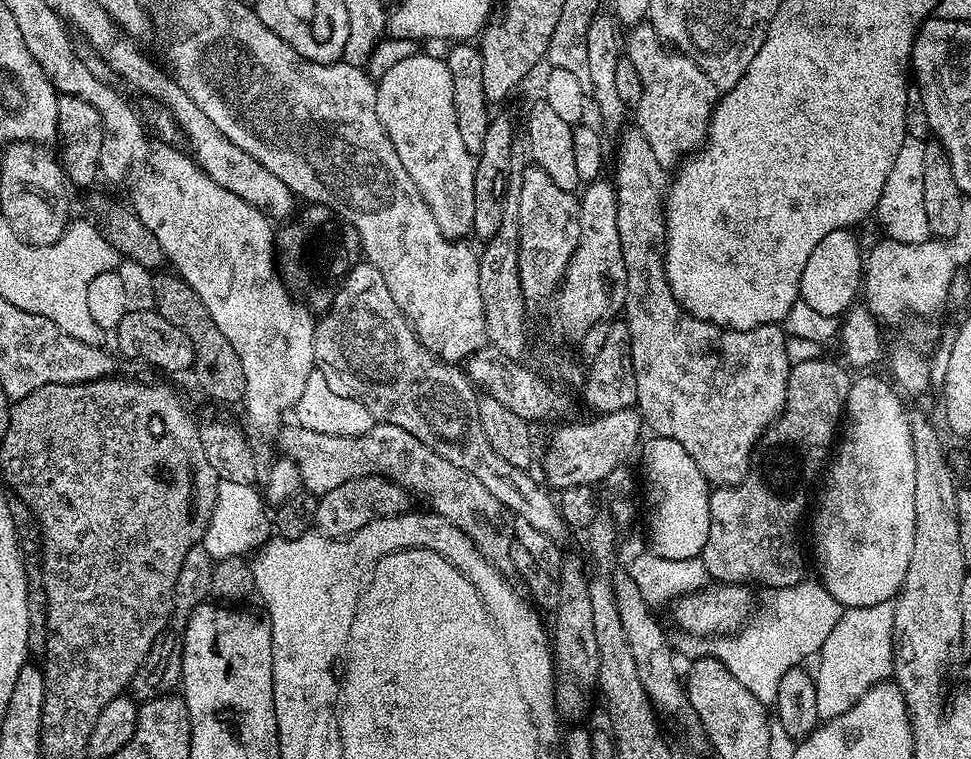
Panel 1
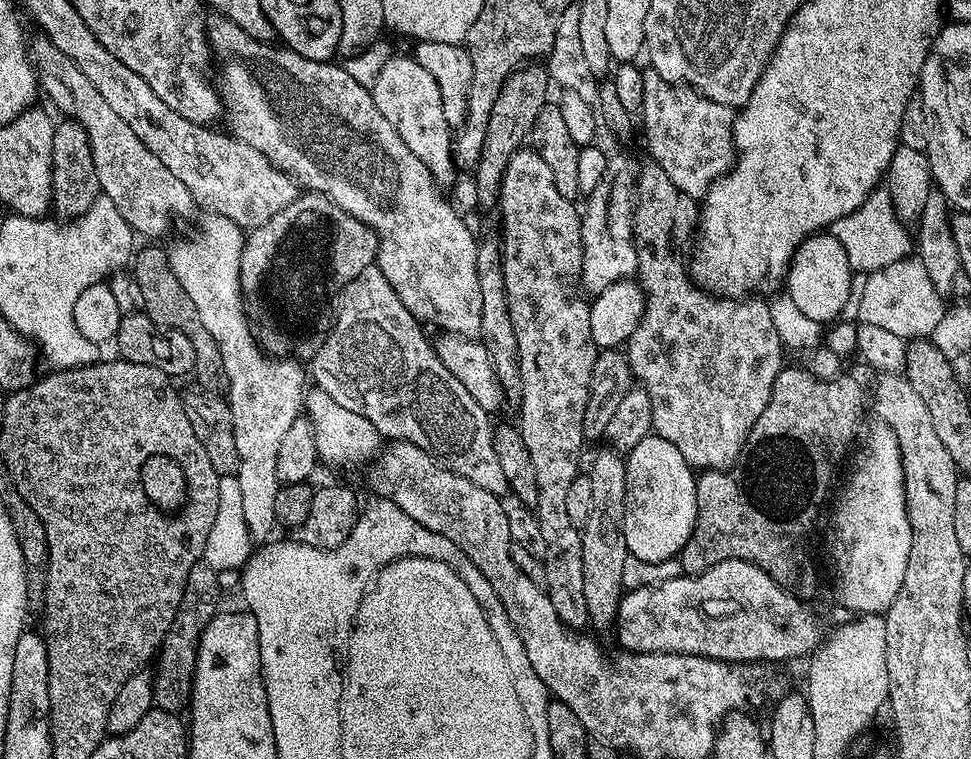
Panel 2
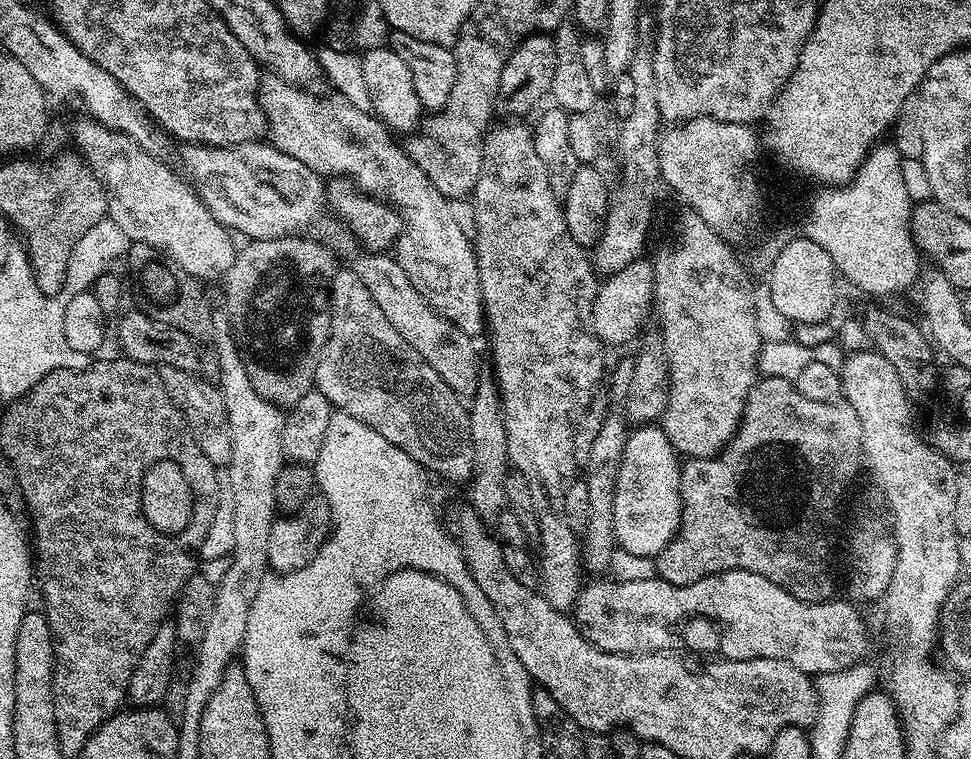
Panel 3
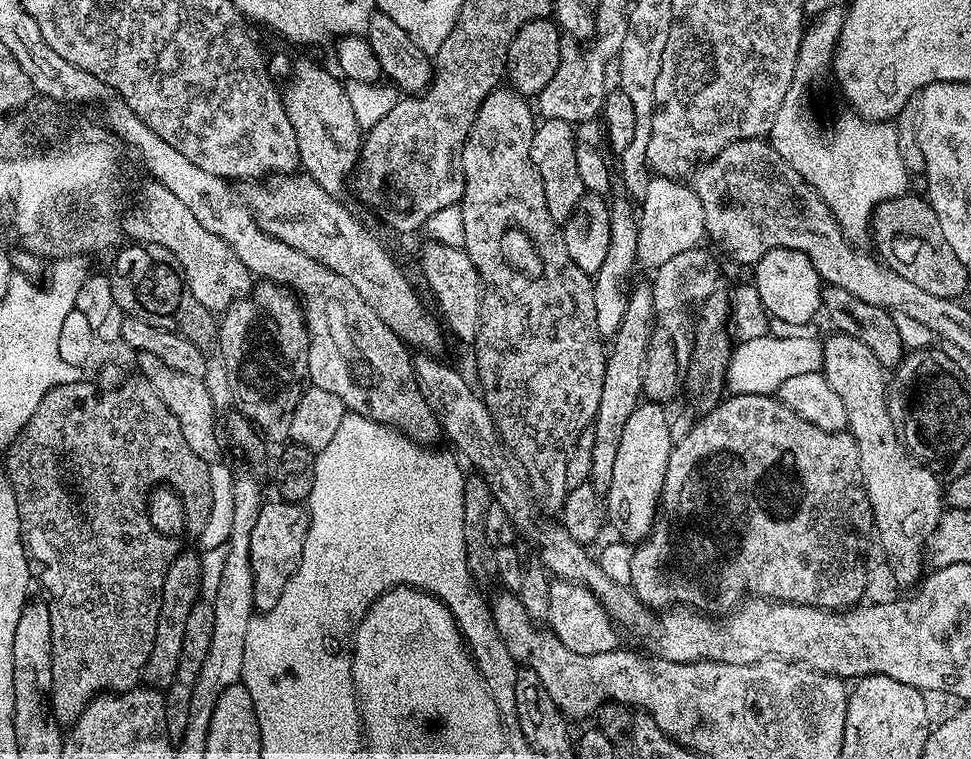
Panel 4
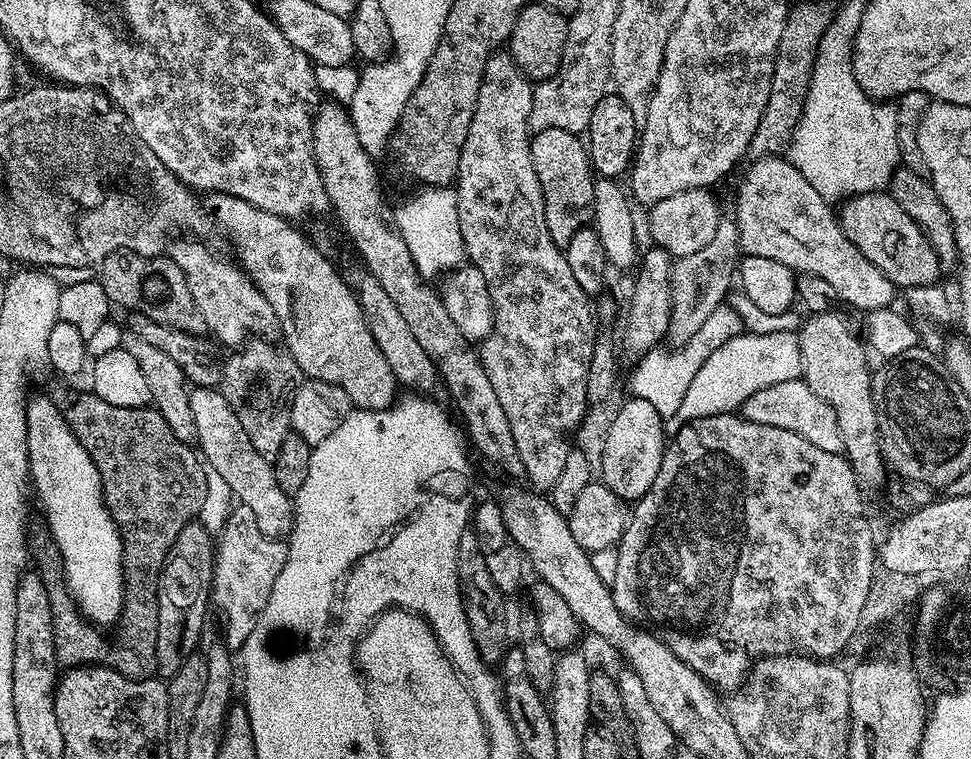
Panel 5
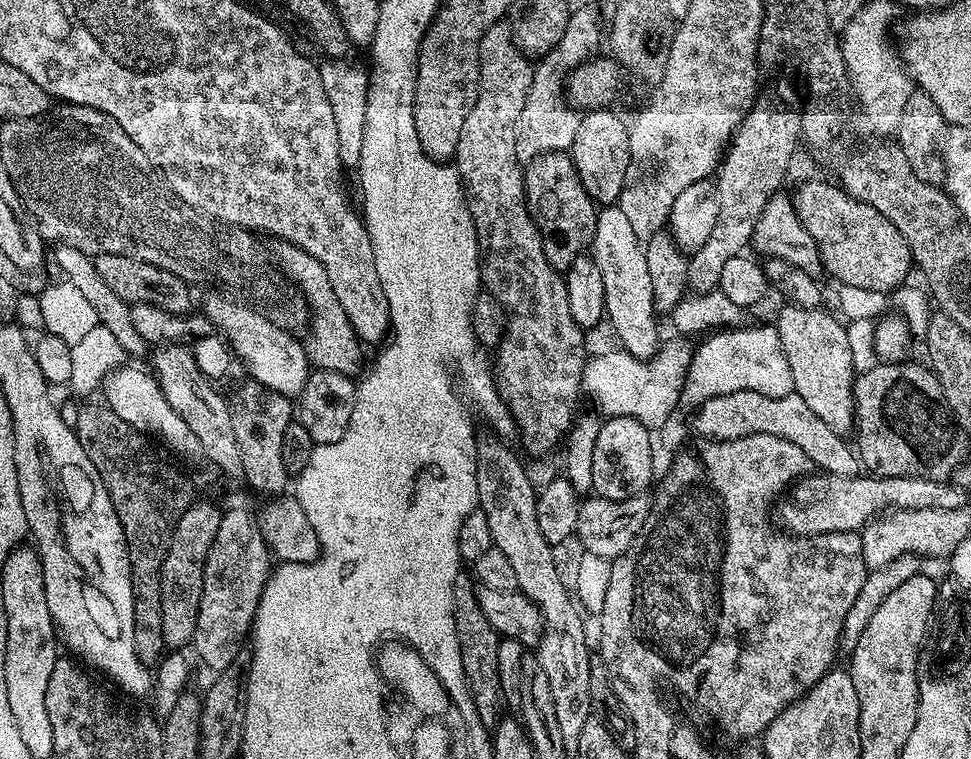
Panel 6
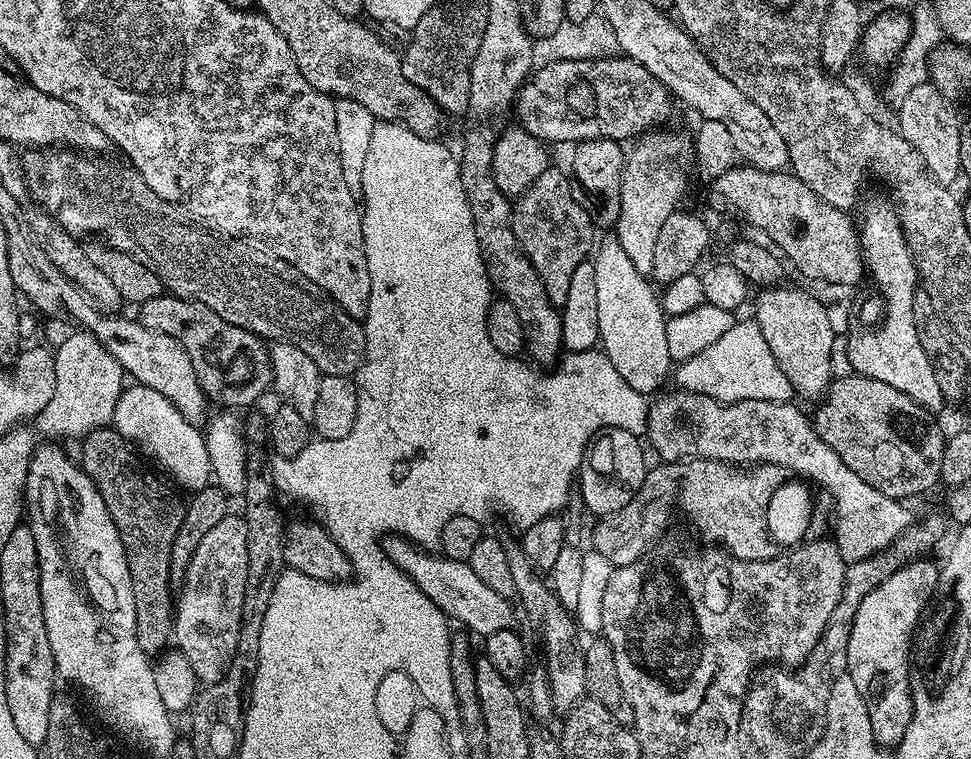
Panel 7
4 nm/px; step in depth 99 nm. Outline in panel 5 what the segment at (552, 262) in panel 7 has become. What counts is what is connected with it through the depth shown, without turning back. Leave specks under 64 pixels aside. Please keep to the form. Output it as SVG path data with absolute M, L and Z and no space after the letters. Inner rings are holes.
M542 130L531 137L531 142L534 174L538 174L542 186L546 230L550 230L550 238L563 250L578 230L592 224L595 184L592 162L585 141L569 130Z

